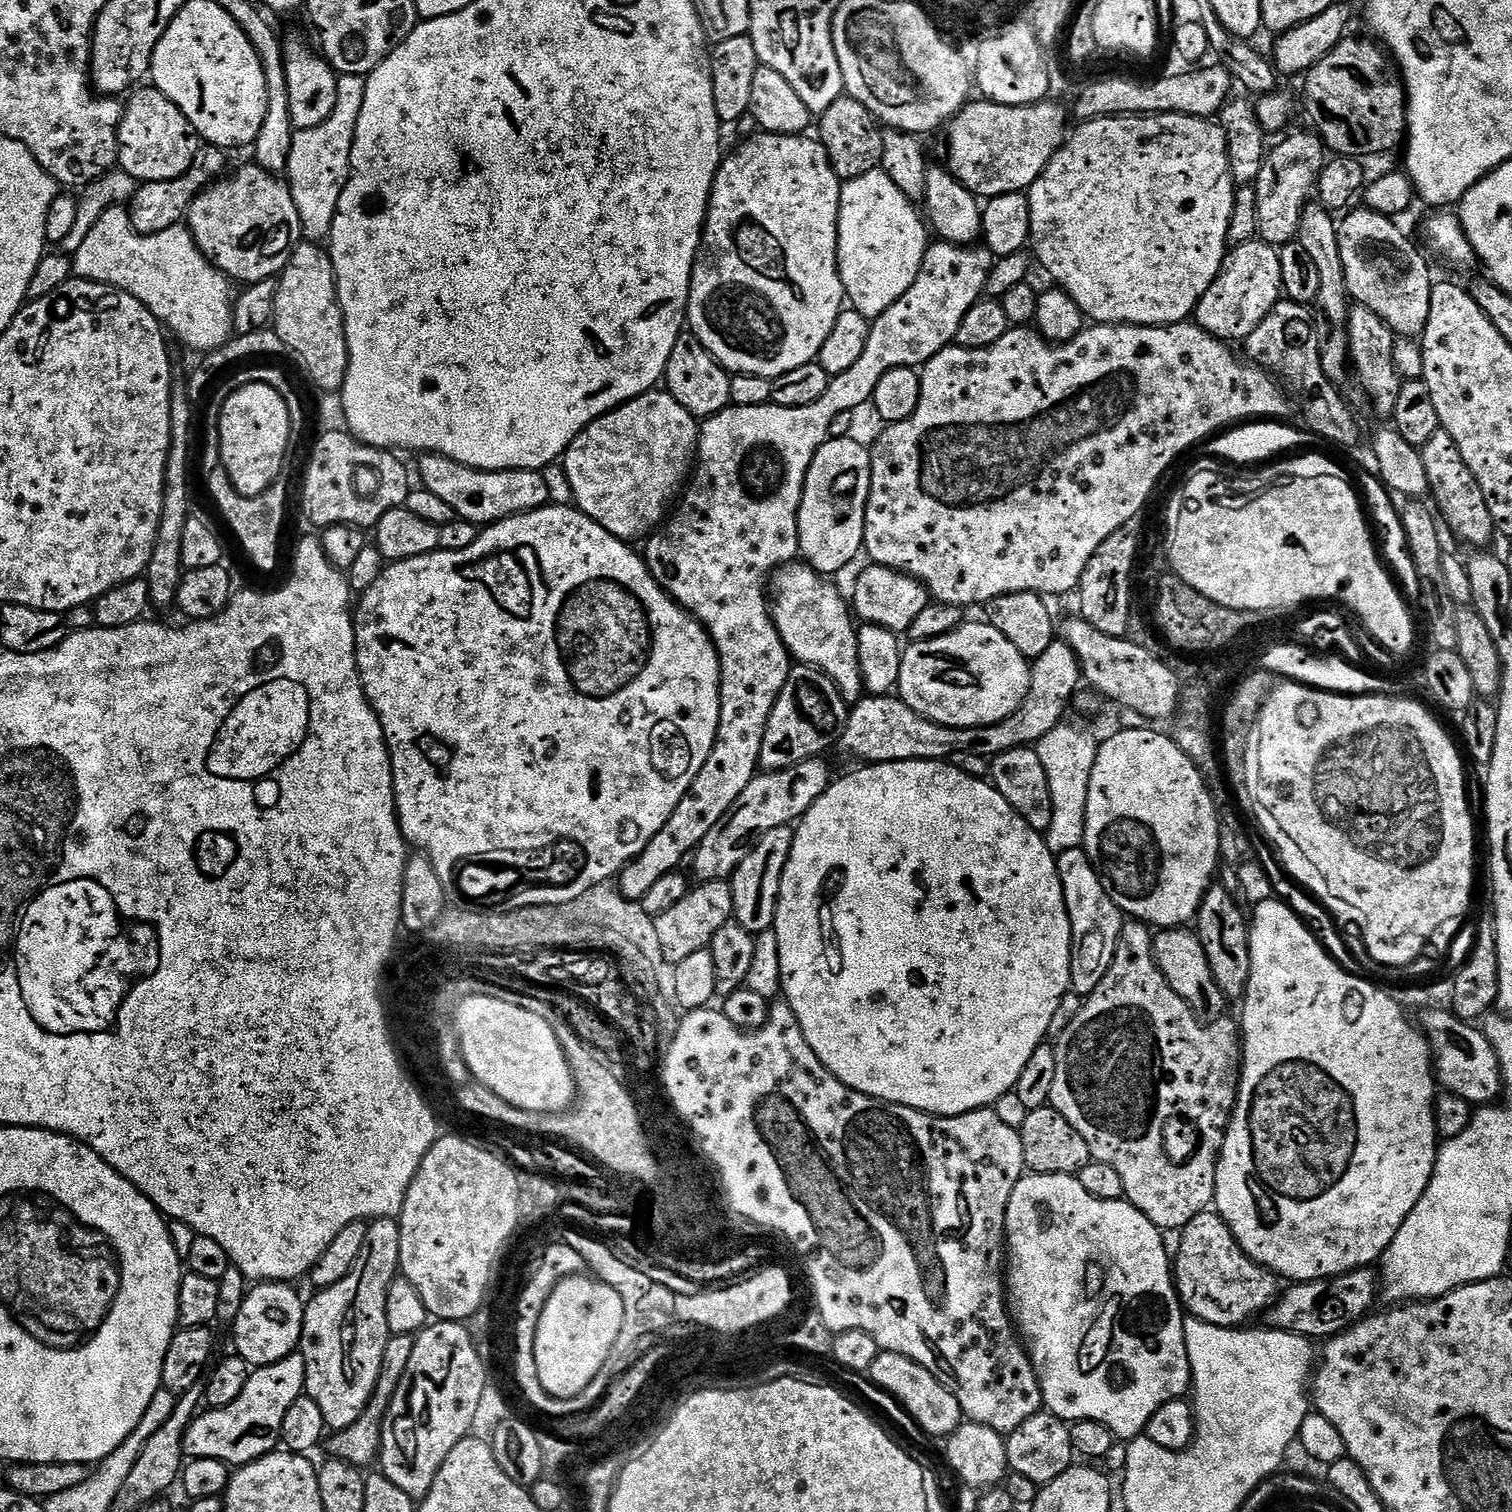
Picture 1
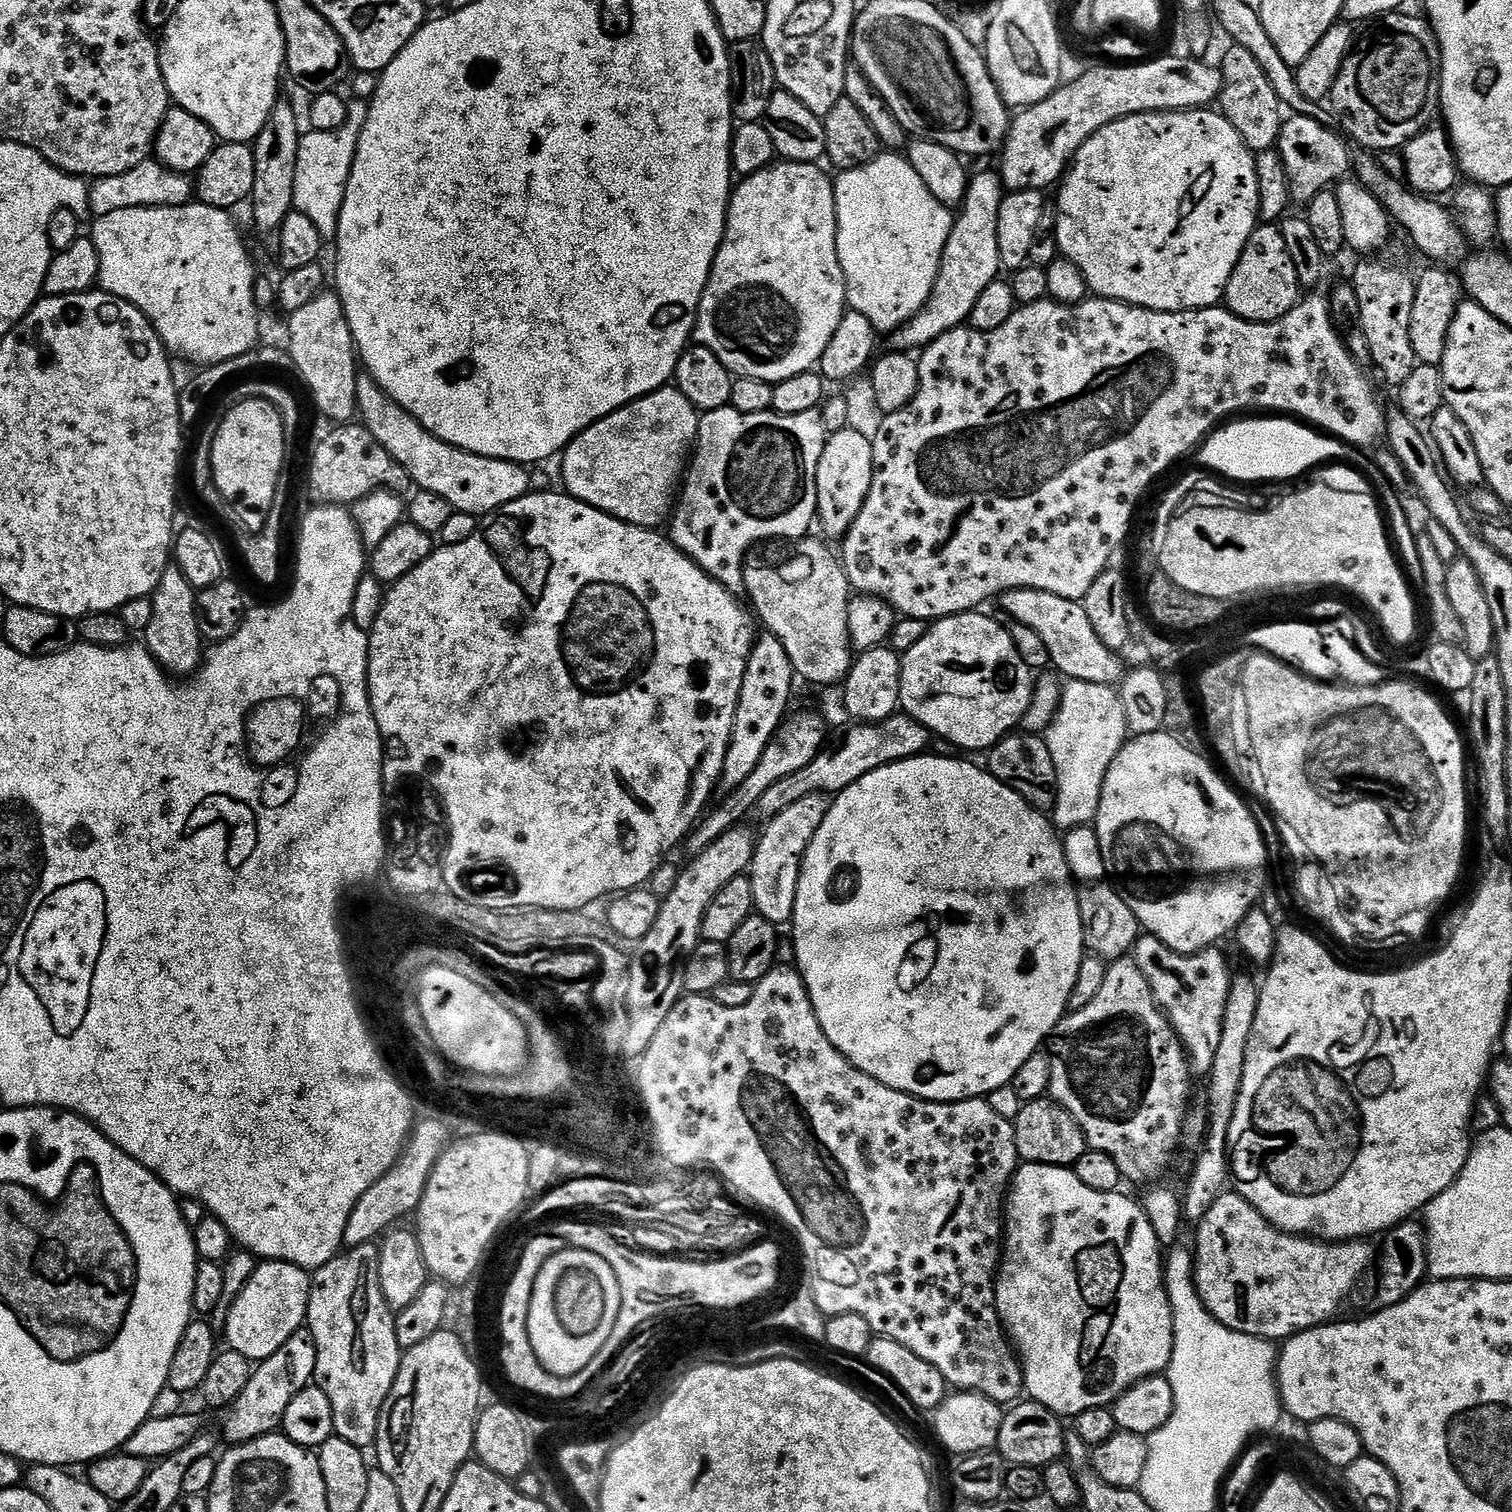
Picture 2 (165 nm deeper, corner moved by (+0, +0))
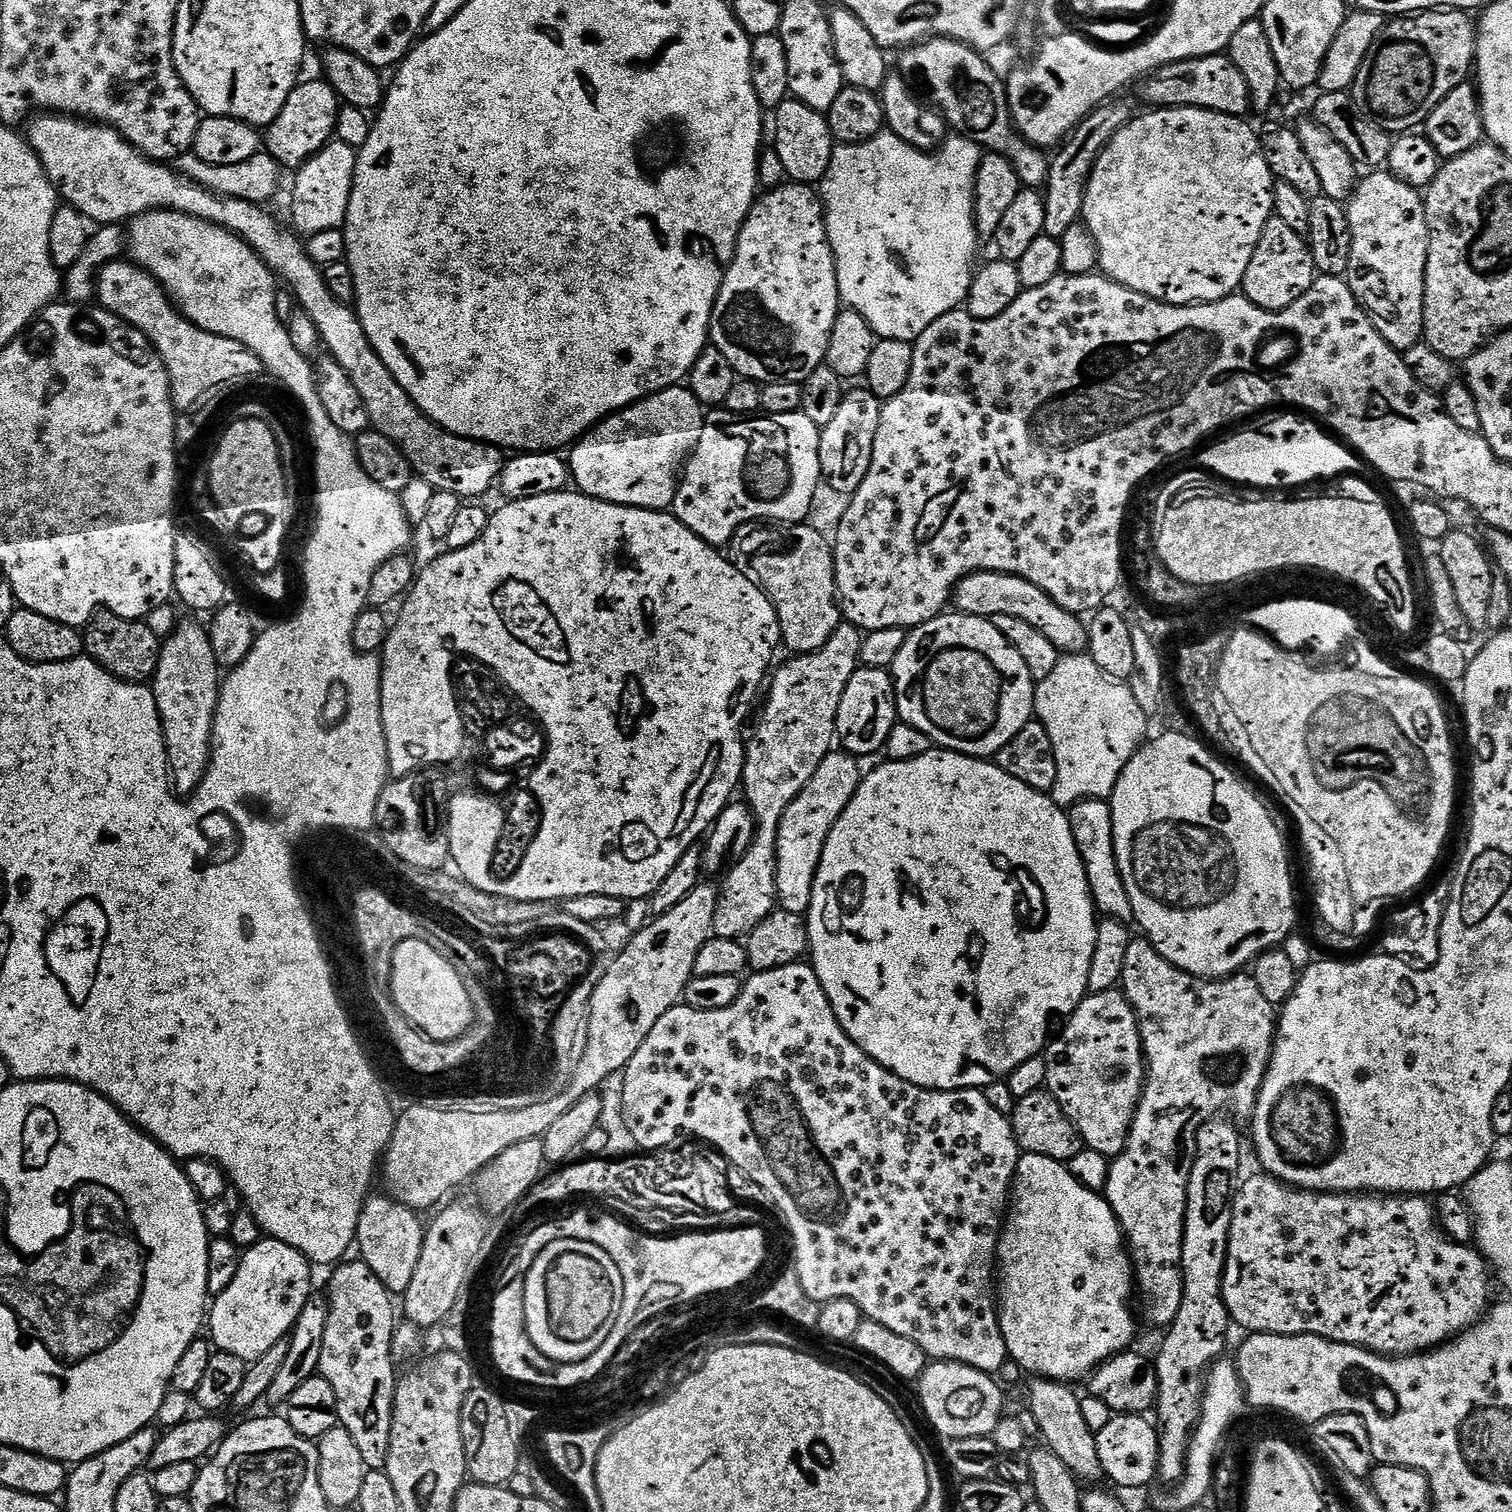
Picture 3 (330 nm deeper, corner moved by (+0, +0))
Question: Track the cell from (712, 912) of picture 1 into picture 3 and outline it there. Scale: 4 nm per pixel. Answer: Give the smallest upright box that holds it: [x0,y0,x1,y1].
[713,622,865,940]

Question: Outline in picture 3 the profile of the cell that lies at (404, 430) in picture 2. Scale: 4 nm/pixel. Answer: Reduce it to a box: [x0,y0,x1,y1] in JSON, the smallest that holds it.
[28,113,506,498]

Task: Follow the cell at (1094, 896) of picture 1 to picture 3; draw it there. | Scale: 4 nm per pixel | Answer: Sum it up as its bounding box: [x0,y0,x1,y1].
[1067,800,1133,921]

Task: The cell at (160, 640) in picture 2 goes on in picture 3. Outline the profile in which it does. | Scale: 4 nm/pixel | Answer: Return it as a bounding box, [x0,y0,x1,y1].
[150,620,222,798]

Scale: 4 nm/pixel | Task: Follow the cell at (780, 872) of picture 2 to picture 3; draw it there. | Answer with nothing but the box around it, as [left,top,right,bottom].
[776,750,862,916]

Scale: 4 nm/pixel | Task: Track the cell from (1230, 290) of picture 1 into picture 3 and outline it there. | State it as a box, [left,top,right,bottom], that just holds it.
[1242,214,1317,312]

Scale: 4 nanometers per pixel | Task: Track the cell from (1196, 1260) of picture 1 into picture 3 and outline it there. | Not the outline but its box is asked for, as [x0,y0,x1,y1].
[1224,1174,1494,1356]

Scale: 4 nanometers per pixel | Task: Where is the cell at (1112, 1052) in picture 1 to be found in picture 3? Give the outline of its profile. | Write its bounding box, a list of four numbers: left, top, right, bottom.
[1043,987,1146,1158]

